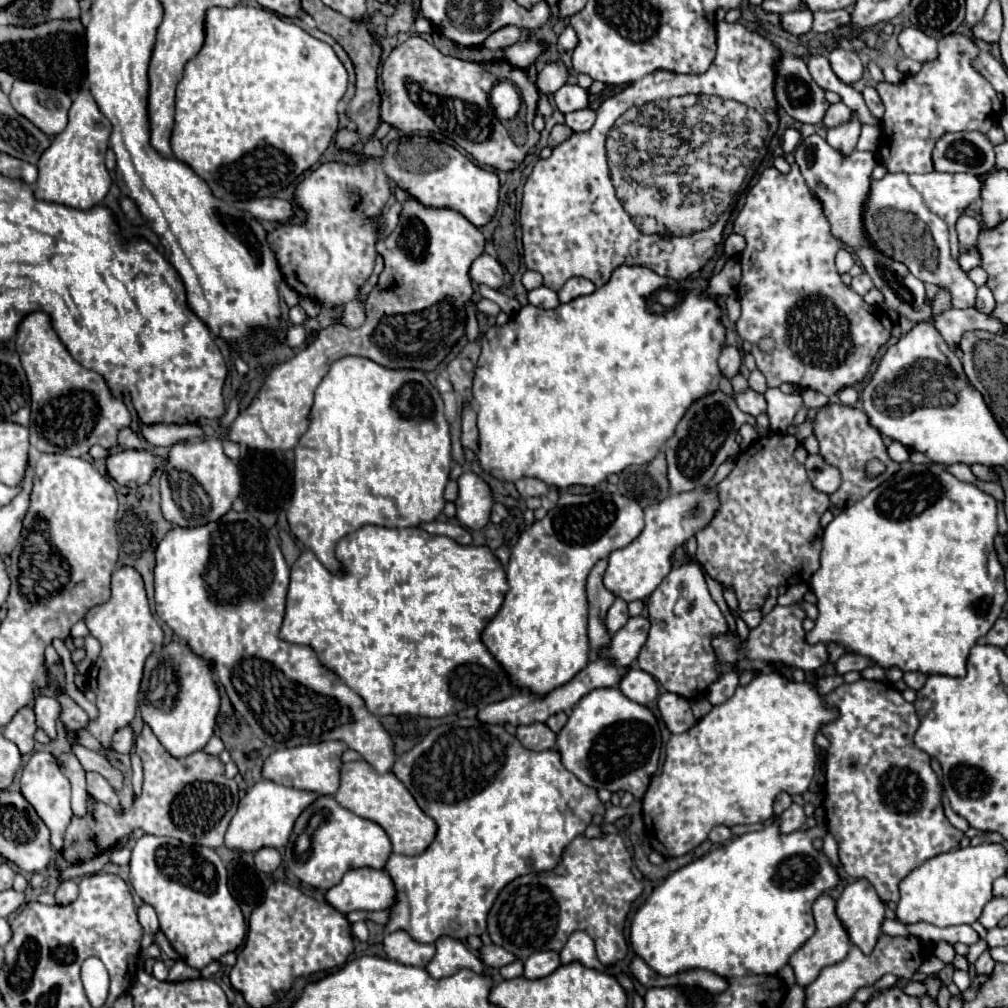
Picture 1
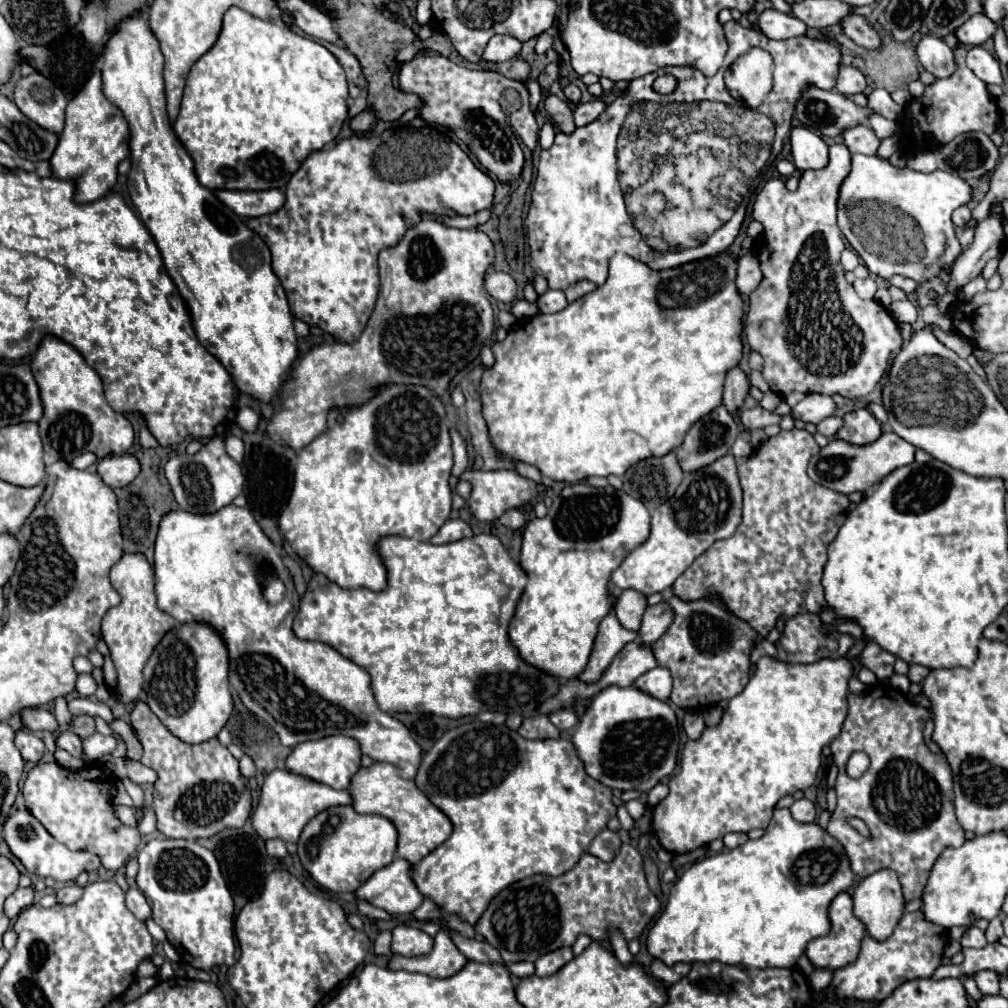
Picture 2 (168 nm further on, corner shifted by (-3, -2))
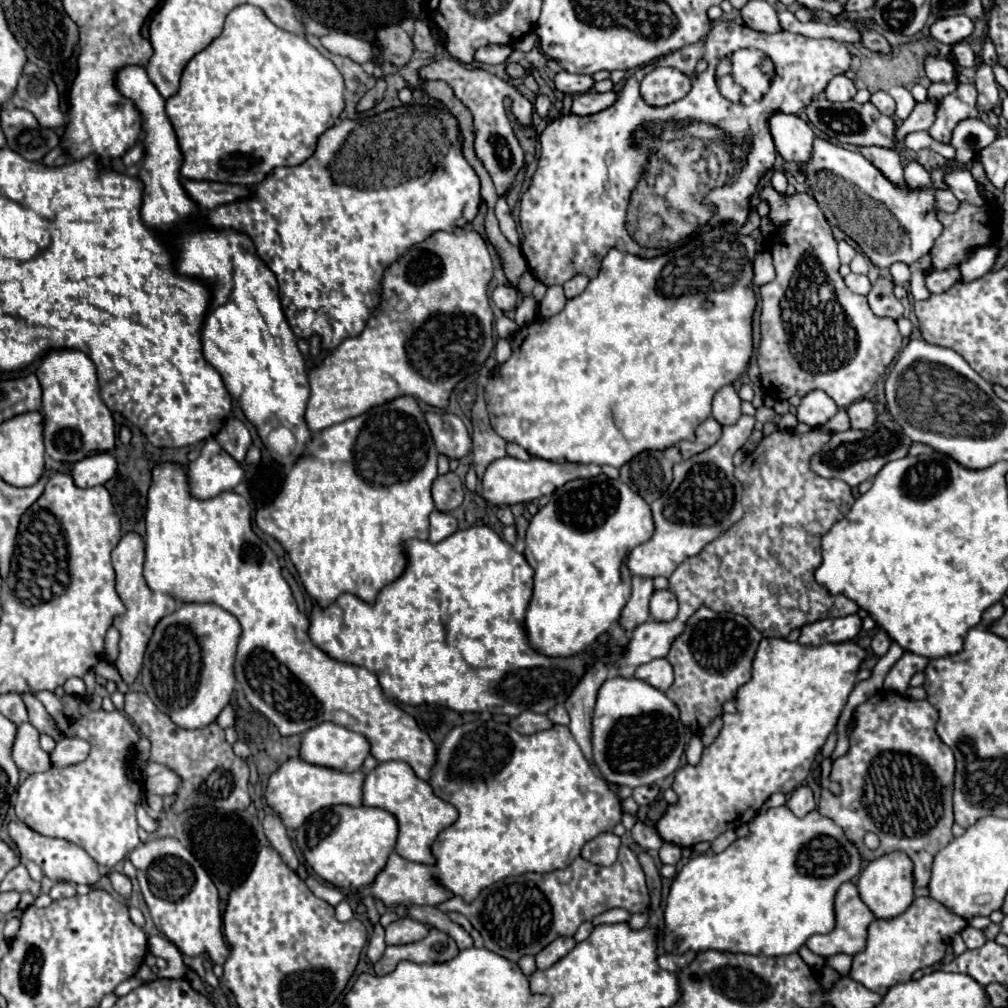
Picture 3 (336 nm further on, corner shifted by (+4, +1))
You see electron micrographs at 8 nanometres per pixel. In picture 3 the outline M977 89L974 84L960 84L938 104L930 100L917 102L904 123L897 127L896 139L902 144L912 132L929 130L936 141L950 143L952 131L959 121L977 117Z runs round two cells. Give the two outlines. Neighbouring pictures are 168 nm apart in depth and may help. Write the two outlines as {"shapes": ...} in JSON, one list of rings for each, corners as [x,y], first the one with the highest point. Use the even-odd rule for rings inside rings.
{"shapes":[[[[974,84],[958,85],[953,93],[938,102],[936,120],[931,127],[933,138],[940,143],[950,143],[952,131],[959,121],[969,117],[978,118],[977,108],[977,89]]],[[[930,100],[917,102],[908,118],[897,127],[896,139],[898,144],[902,144],[909,133],[931,131],[931,127],[936,120],[936,110],[938,110],[938,104]]]]}

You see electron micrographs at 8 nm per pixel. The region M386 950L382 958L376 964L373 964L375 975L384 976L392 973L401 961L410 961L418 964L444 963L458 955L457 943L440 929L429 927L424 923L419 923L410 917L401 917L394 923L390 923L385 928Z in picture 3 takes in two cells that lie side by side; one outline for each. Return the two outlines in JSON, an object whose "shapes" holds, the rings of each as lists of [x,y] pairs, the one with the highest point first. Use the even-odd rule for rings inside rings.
{"shapes":[[[[401,917],[385,928],[385,942],[390,945],[404,945],[424,939],[429,933],[429,926],[410,917]]],[[[429,928],[429,933],[414,943],[386,946],[382,958],[373,964],[375,975],[384,976],[392,973],[401,961],[418,964],[444,963],[458,955],[457,943],[440,929]]]]}

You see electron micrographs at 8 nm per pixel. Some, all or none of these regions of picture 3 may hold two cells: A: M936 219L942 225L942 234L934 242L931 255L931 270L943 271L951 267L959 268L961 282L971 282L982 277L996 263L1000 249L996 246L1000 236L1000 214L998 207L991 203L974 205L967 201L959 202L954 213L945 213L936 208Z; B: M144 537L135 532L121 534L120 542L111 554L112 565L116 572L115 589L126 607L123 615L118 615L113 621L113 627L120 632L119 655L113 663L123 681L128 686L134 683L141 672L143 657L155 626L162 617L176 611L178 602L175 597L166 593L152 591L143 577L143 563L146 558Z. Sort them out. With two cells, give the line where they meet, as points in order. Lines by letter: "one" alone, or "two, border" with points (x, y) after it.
A: two, border (995, 245), (991, 243), (981, 246), (959, 267)
B: one

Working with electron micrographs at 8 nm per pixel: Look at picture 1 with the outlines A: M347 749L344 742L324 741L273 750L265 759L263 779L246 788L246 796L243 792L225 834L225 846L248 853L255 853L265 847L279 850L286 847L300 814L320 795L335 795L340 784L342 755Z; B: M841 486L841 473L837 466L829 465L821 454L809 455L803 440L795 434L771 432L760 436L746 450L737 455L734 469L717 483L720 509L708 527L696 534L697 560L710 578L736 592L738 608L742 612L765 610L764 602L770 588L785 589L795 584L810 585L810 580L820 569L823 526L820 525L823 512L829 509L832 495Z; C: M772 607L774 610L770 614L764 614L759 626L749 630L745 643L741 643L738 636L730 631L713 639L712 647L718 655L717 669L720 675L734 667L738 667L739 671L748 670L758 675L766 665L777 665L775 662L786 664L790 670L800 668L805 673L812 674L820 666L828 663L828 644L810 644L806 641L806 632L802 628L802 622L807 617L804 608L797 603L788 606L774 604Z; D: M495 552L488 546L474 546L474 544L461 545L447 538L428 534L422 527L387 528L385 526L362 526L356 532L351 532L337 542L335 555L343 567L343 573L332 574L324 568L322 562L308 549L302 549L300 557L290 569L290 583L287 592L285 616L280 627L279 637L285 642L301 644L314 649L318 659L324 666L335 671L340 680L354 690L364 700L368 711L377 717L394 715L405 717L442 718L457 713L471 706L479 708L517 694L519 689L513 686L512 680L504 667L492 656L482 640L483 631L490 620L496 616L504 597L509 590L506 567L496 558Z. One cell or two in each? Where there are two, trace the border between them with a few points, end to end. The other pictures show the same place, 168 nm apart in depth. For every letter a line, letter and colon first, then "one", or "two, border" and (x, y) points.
A: two, border (263, 779), (272, 779), (283, 785), (290, 785), (321, 794)
B: two, border (808, 454), (804, 462), (807, 476), (819, 491), (823, 491), (828, 495)
C: one
D: one

